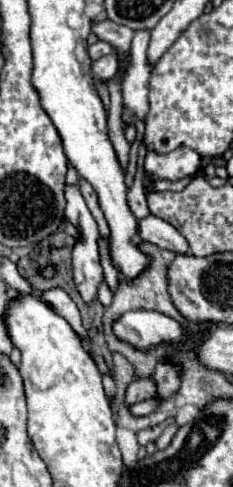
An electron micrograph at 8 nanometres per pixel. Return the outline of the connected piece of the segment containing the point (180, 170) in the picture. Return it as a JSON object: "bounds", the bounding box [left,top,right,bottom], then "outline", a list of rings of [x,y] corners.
{"bounds":[144,148,200,180],"outline":[[[176,148],[168,154],[148,152],[144,170],[152,180],[178,180],[200,168],[200,156],[190,148]]]}

